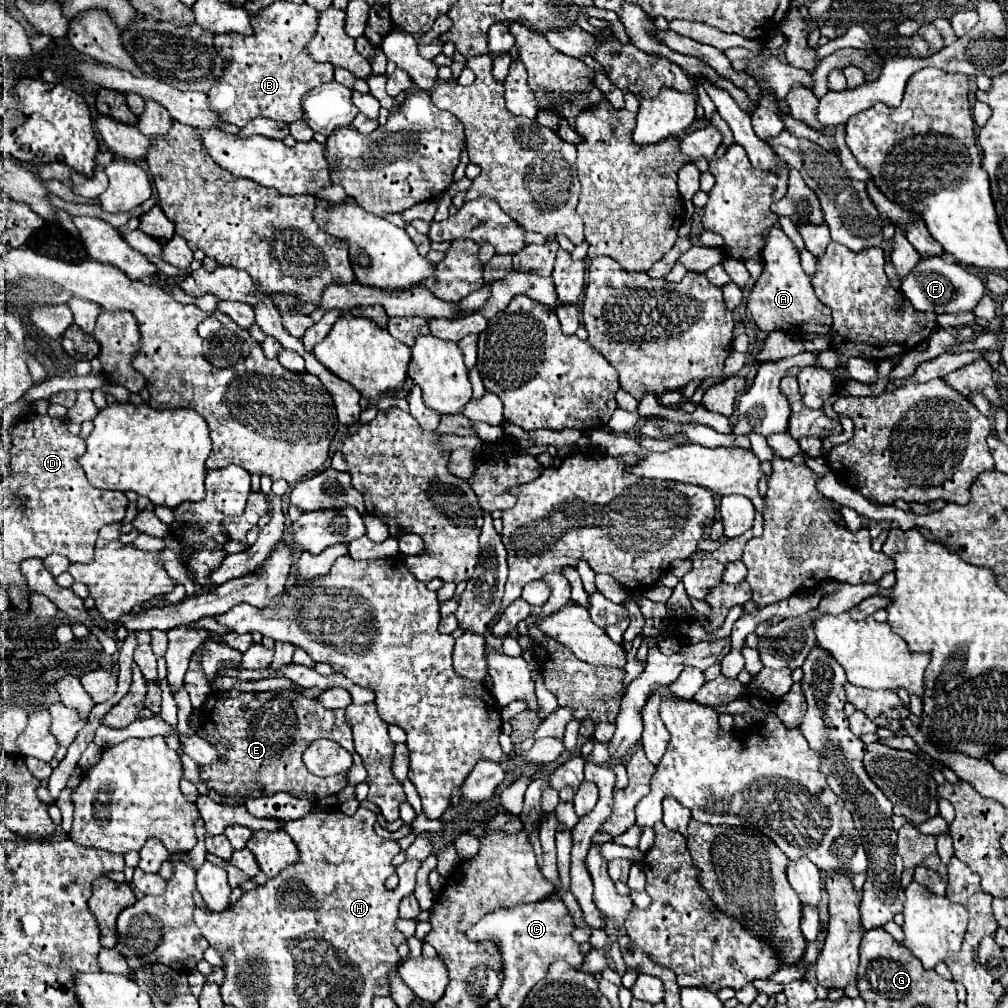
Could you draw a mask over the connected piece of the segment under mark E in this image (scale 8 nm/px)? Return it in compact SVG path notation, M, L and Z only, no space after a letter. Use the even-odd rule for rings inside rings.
M239 689L211 693L199 709L199 721L217 747L219 755L227 761L215 763L201 769L201 777L221 795L239 795L243 799L289 793L293 797L309 799L319 803L323 797L339 793L345 785L359 785L367 773L359 753L353 747L351 727L345 721L343 709L329 711L319 701L307 699L305 695L291 689L275 689L263 693L245 693ZM315 739L331 739L353 755L353 767L347 775L315 777L307 773L303 763L303 751Z

